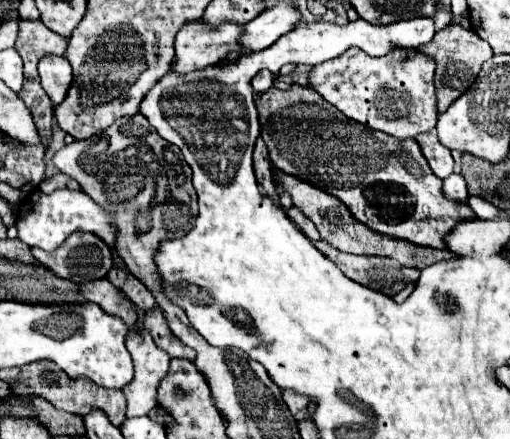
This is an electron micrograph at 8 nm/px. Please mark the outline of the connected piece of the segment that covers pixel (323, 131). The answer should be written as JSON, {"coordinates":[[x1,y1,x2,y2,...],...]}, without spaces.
{"coordinates":[[292,83,284,91,270,87,268,91,258,95,256,109,260,117,260,137,268,147,274,167,282,169,288,175,296,175,304,181,324,187,324,191,336,195,342,203,348,203,352,215,356,215,356,219,360,219,362,223,368,223,368,227,372,227,374,231,398,239,408,239,416,245,446,249,446,235,458,223,474,217,474,211,466,203,448,199,444,195,442,179,430,171,416,139,398,141,392,139,392,135,384,135,382,131,372,131,342,115,334,105,316,95,312,87,298,83]]}

